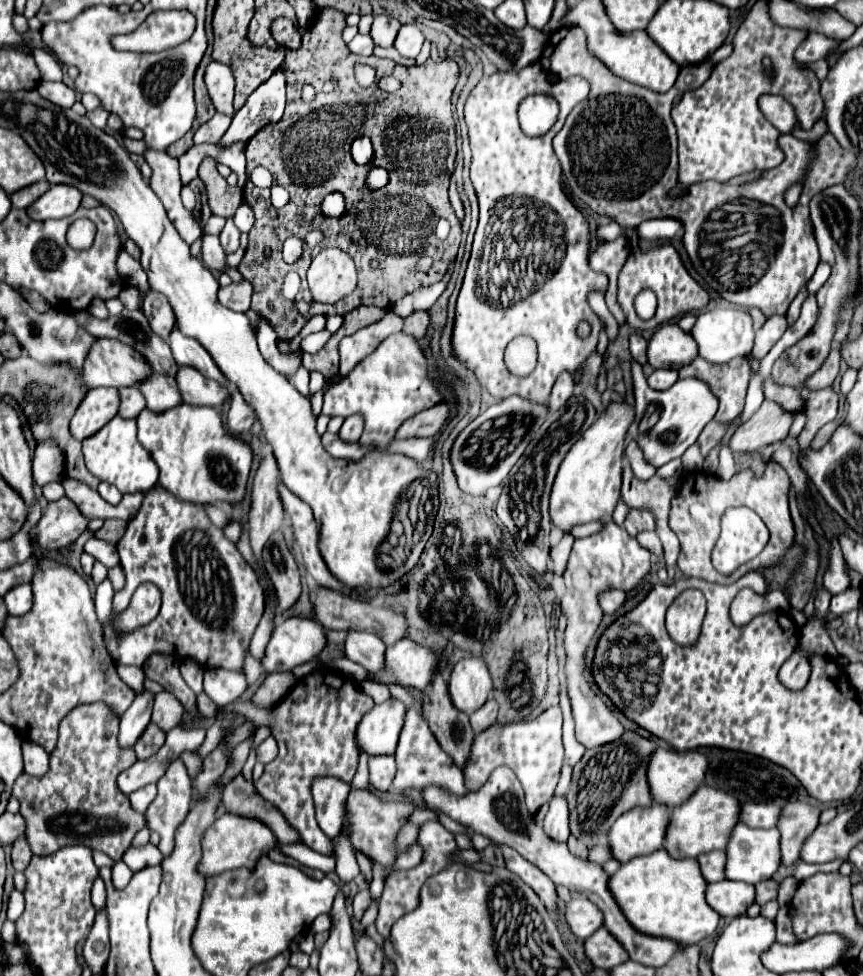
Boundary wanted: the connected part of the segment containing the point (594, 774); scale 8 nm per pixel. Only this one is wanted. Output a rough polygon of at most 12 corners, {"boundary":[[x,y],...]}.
{"boundary":[[626,730],[586,750],[566,794],[576,838],[604,844],[652,806],[656,742]]}

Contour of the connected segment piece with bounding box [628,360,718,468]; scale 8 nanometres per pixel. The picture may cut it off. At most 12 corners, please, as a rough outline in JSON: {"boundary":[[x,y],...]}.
{"boundary":[[632,360],[628,436],[660,468],[718,410],[700,380],[656,392]]}

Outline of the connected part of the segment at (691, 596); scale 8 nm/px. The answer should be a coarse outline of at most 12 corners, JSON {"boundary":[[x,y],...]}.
{"boundary":[[698,590],[682,592],[665,626],[680,646],[696,644],[706,613]]}

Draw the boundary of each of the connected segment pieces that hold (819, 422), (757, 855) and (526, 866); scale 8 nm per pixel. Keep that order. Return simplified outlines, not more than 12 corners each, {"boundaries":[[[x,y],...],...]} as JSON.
{"boundaries":[[[802,388],[806,426],[797,440],[810,446],[838,413],[832,388]],[[734,828],[726,878],[758,884],[780,868],[778,828]],[[496,844],[506,866],[540,896],[550,914],[558,910],[554,882],[514,848]]]}

